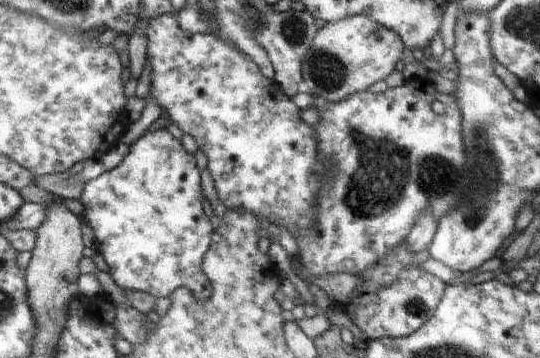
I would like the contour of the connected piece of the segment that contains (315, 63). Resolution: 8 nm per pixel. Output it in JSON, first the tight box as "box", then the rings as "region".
{"box":[302,16,407,101],"region":[[[353,16],[335,23],[326,23],[325,26],[322,24],[318,27],[312,46],[306,52],[305,60],[302,63],[303,88],[322,101],[341,101],[358,91],[366,91],[372,84],[376,84],[380,80],[385,80],[395,70],[396,63],[403,60],[406,54],[407,51],[400,36],[370,17]]]}

